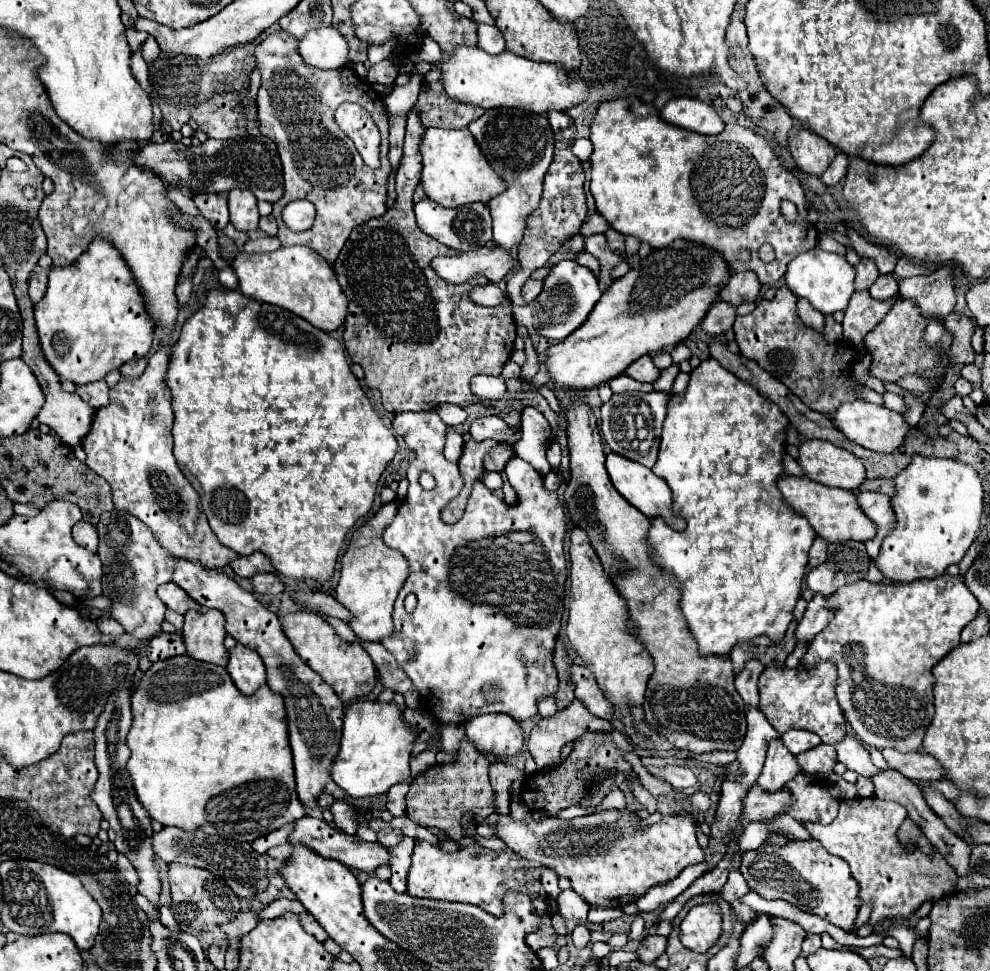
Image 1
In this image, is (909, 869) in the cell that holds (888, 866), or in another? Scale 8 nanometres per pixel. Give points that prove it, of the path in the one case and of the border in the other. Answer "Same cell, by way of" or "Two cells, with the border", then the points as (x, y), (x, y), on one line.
Same cell, by way of (898, 862)

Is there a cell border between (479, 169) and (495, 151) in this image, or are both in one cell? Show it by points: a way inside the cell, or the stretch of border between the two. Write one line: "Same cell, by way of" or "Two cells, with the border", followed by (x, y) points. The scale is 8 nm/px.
Two cells, with the border (468, 128), (474, 139), (478, 142), (482, 153), (488, 159), (492, 169), (508, 184), (508, 188), (501, 195), (494, 197), (488, 206)

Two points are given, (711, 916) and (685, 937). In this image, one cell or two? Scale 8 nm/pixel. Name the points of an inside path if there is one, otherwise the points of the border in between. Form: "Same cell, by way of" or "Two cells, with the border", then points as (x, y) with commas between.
Same cell, by way of (704, 925), (695, 939)

